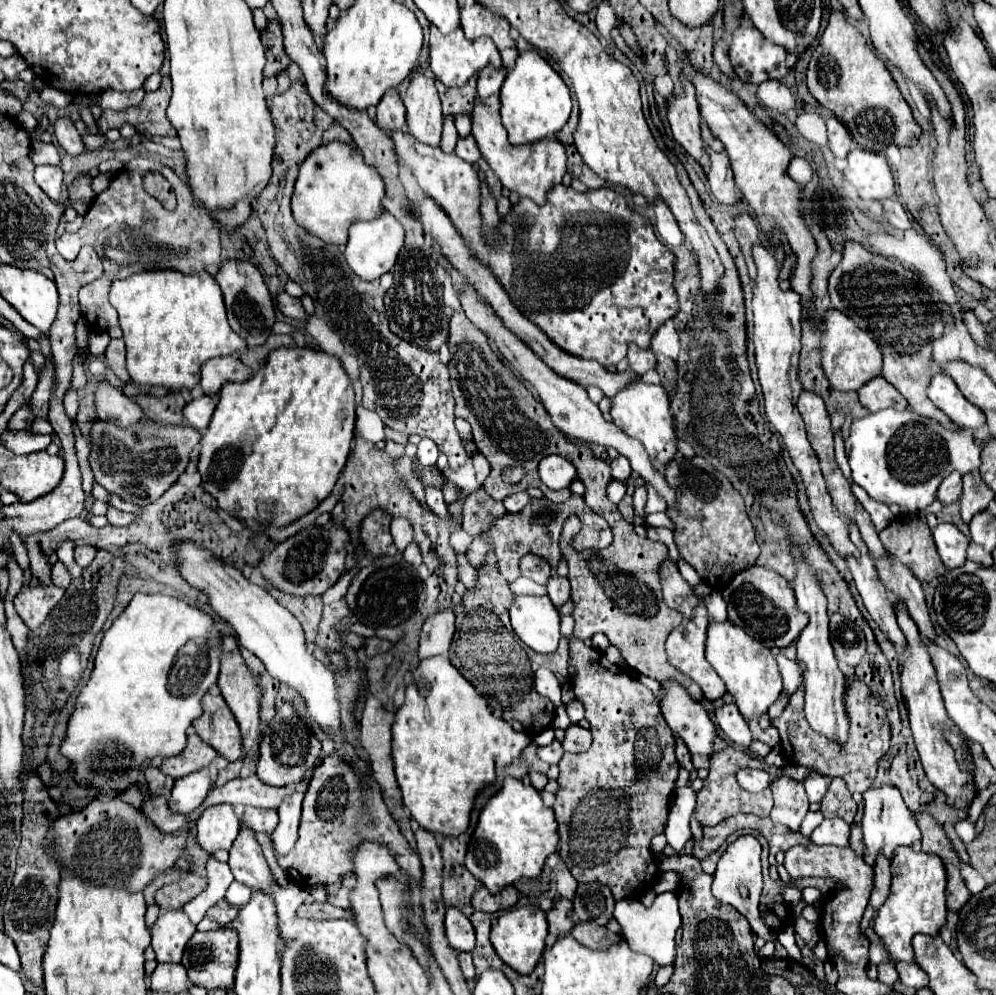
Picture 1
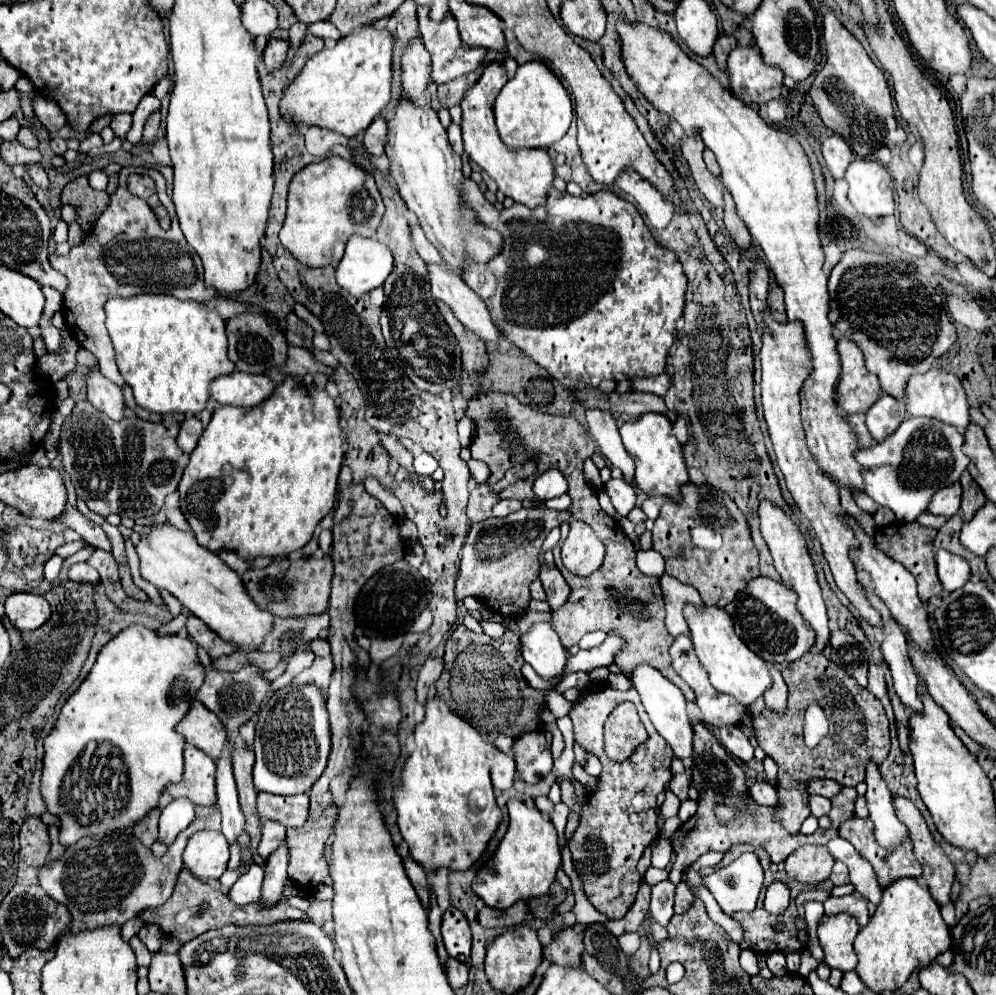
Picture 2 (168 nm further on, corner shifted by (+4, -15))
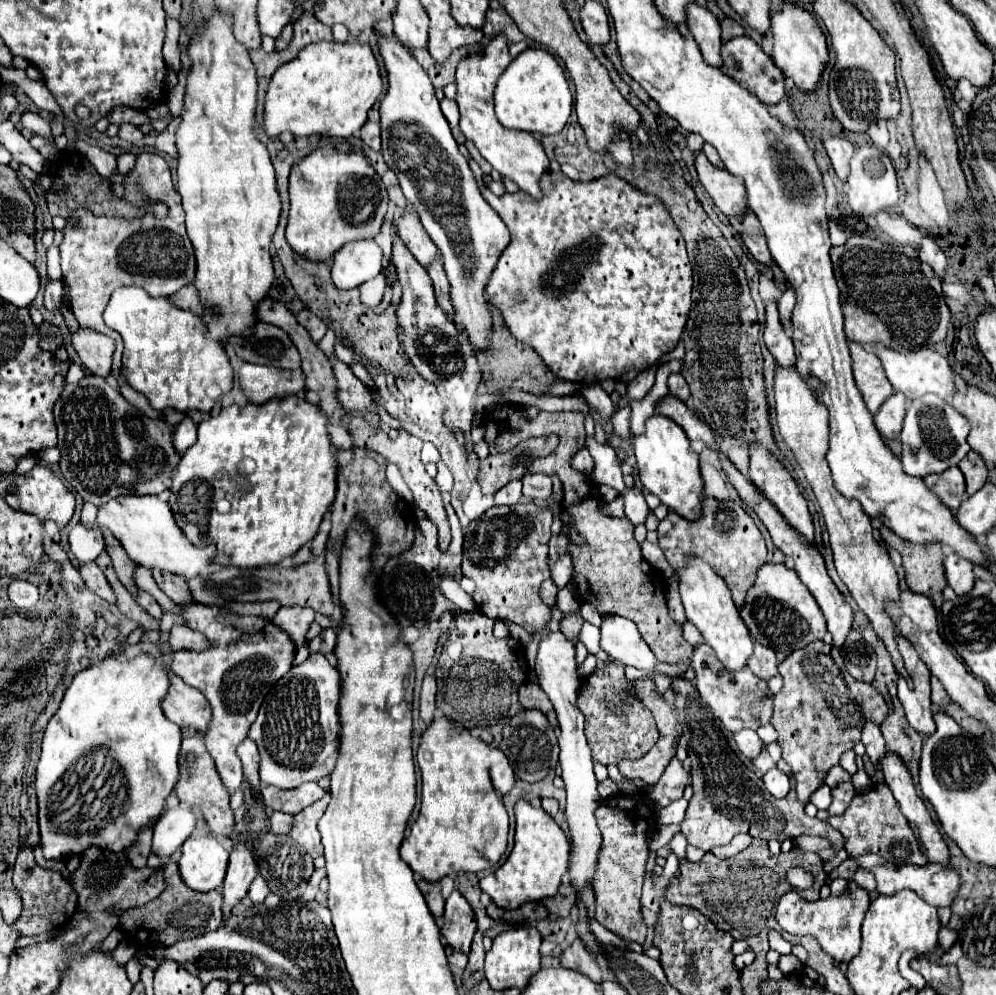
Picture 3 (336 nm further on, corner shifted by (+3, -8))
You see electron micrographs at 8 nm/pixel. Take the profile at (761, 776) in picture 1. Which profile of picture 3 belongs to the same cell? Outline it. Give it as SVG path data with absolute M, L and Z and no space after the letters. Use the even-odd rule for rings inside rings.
M777 767L769 769L765 775L763 775L763 783L765 783L765 789L773 795L773 797L785 797L791 789L791 781L789 777L779 771Z

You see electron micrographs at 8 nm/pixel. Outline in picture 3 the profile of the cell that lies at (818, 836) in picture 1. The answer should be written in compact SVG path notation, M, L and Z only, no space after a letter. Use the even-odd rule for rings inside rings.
M863 853L863 855L851 857L851 859L861 869L869 869L875 875L877 891L883 893L883 895L893 895L901 889L913 889L923 901L931 903L933 907L941 907L941 905L951 905L951 901L955 899L955 893L959 889L957 873L953 869L947 869L947 867L941 867L941 865L935 865L935 863L927 863L923 867L913 867L913 865L897 867L897 865L891 865L891 863L883 861L879 855L873 855L873 853Z

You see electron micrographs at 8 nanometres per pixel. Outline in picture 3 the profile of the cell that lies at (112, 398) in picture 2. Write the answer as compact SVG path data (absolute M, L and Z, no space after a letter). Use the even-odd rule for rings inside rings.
M79 329L73 335L73 347L91 375L101 379L107 379L111 375L111 357L115 351L113 339L89 329Z

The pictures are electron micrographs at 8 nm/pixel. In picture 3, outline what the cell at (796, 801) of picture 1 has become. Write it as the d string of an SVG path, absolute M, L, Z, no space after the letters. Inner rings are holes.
M815 641L807 645L805 649L793 651L781 665L779 665L779 675L783 677L783 687L781 691L773 697L773 717L771 725L777 731L777 743L781 745L783 759L787 765L791 765L793 775L795 775L795 791L797 799L807 805L809 797L819 785L823 785L823 779L827 771L835 765L839 765L839 759L845 751L853 749L861 741L861 731L863 731L863 721L869 719L875 725L881 725L887 717L887 705L883 695L869 683L857 681L847 673L843 657L835 645L827 645L823 641Z

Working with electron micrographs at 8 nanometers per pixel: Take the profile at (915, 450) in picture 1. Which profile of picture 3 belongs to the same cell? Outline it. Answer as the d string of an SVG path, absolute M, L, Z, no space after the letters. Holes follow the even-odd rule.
M927 395L927 397L921 397L919 401L911 401L905 415L903 429L899 433L899 441L903 445L903 451L901 451L903 471L923 479L931 473L943 473L951 465L957 465L971 451L967 443L967 433L969 433L967 419L961 417L943 399L935 395Z

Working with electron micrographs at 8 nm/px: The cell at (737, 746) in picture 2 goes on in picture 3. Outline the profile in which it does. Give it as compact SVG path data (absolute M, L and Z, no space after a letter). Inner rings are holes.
M743 729L743 731L735 733L735 743L737 743L739 751L741 751L745 757L749 757L749 759L755 759L755 757L759 755L759 751L763 749L761 739L759 739L757 733L751 731L751 729Z

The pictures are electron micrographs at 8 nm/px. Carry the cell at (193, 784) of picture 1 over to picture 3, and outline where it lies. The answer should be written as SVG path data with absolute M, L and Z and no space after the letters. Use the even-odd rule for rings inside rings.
M147 641L123 645L121 651L113 651L95 667L79 671L67 687L59 711L47 723L35 779L45 859L65 859L71 853L81 853L87 845L125 849L135 841L135 833L139 833L147 821L157 821L153 853L159 857L171 857L193 833L195 815L191 807L179 805L165 811L165 799L179 779L177 759L183 733L163 715L161 705L169 693L169 679L167 669L161 663L155 663L155 655L151 653L153 649L155 645Z

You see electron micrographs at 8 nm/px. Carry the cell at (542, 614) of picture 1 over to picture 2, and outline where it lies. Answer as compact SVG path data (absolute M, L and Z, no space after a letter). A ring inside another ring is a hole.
M538 622L528 634L522 634L522 656L546 682L558 682L564 676L568 652L562 646L558 634L548 622Z

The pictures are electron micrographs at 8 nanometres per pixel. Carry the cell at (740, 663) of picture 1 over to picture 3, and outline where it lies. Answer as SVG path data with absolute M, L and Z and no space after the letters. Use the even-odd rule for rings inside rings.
M689 559L687 567L679 569L677 577L687 621L699 629L703 643L715 651L717 659L727 671L735 673L747 667L747 661L753 655L753 641L749 637L745 621L739 617L739 611L731 599L731 591L725 581L707 563L699 559Z

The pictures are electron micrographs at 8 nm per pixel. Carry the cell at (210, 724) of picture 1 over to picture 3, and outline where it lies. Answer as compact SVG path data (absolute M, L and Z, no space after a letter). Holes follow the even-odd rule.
M169 673L171 689L163 701L163 711L169 721L179 727L195 727L199 733L205 733L211 723L211 705L199 689L185 685L181 677Z

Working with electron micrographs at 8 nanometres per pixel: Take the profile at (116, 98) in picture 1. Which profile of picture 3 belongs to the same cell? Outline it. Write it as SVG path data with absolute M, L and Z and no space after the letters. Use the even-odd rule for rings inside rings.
M121 123L119 125L119 137L123 141L129 141L129 143L137 143L143 139L143 133L135 127L135 125L129 125L129 123Z

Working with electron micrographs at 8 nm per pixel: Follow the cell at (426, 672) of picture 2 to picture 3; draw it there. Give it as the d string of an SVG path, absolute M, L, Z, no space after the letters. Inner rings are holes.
M425 675L423 687L421 687L421 717L429 725L435 715L435 677Z

